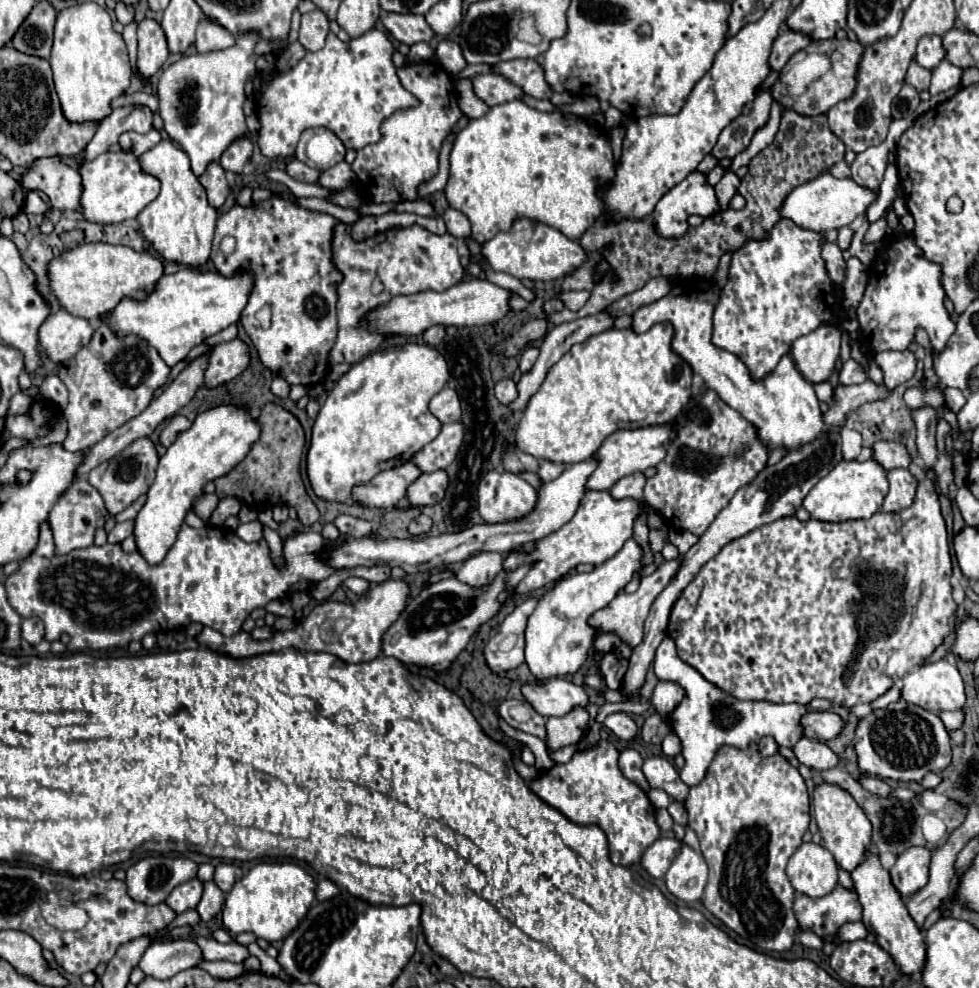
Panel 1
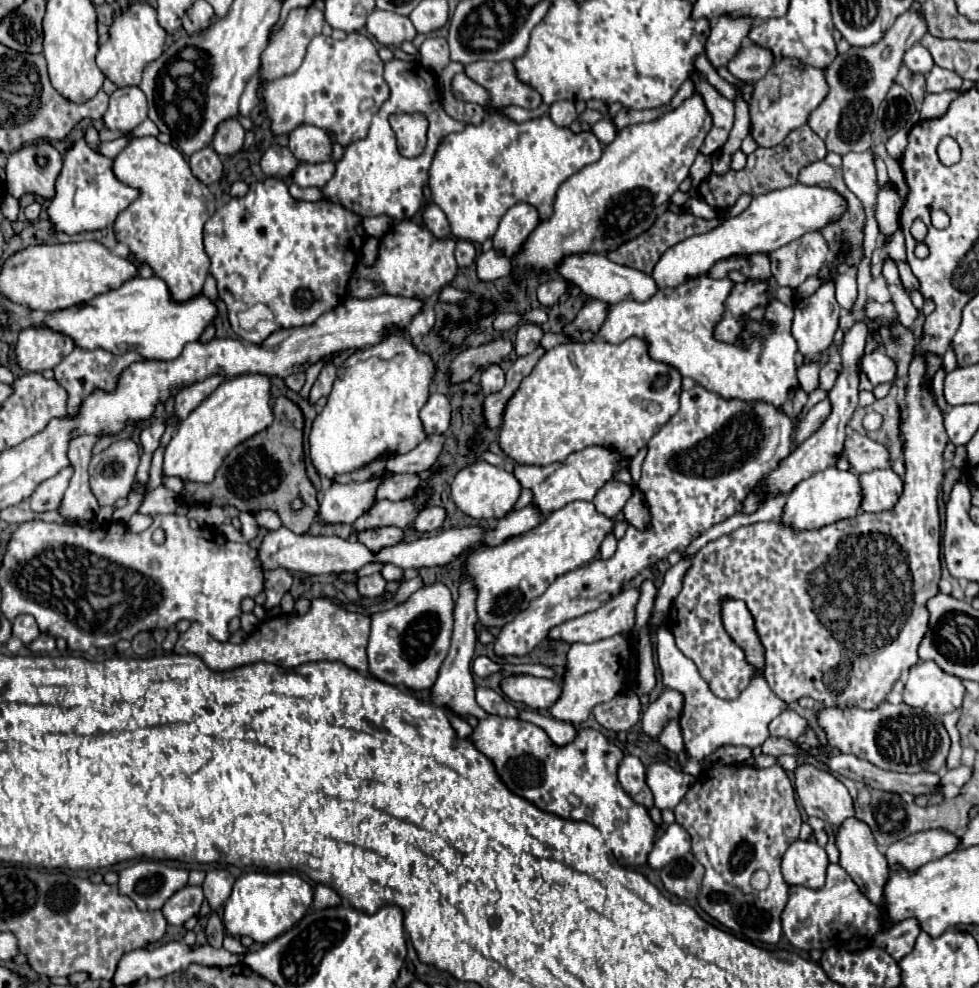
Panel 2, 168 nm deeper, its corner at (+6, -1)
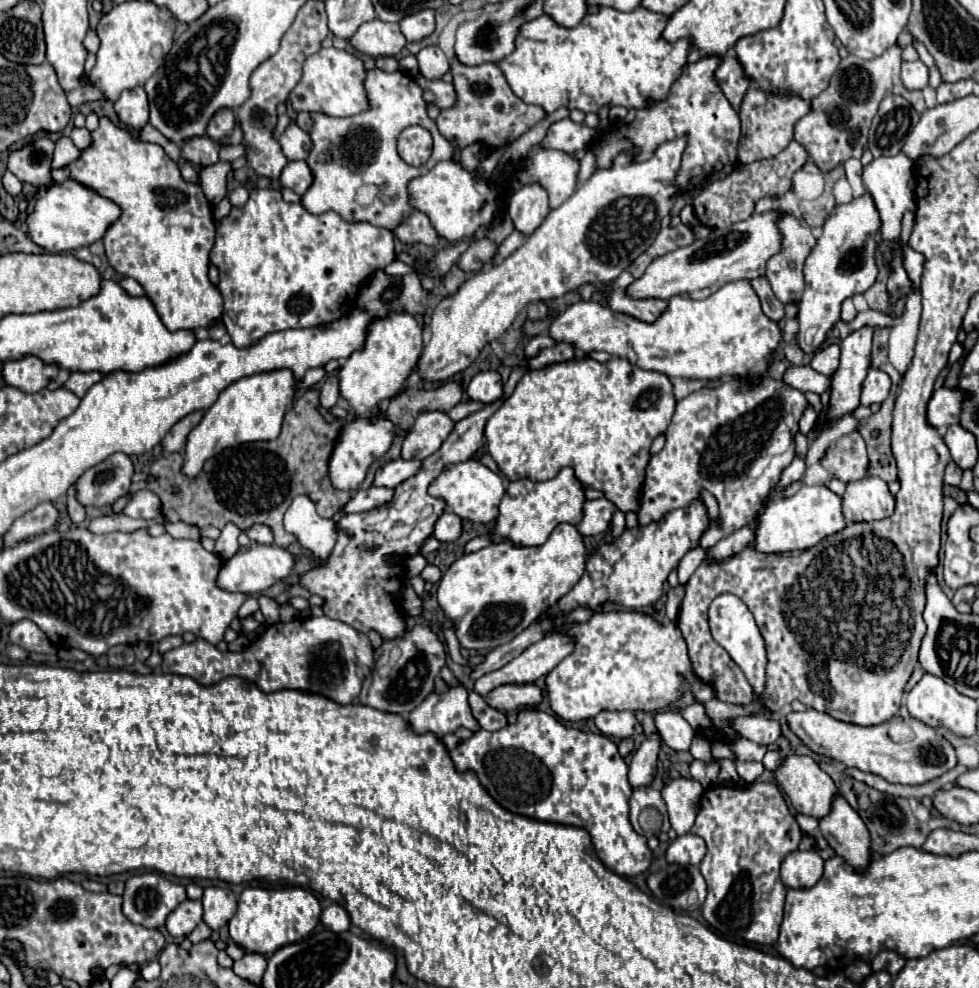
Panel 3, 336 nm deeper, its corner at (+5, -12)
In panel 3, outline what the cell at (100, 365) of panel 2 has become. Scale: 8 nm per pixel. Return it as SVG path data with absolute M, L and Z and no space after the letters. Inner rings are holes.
M70 373L68 381L64 383L66 389L70 389L72 393L76 393L78 397L84 397L84 393L90 389L90 385L98 383L102 379L102 373Z

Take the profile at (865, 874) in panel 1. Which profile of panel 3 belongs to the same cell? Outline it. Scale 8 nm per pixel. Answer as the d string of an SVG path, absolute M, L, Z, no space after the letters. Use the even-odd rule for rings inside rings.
M840 793L834 795L832 809L820 819L818 829L836 855L854 869L864 869L870 863L870 833Z

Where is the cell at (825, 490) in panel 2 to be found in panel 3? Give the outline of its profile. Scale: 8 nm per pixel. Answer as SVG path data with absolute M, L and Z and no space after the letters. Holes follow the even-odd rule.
M802 485L792 497L774 497L756 519L754 549L758 553L784 553L796 549L810 549L824 537L834 535L846 527L842 515L842 499L824 485Z

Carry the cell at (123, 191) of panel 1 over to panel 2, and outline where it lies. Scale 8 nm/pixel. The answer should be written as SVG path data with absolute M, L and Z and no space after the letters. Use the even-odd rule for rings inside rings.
M79 140L63 160L63 170L55 184L55 198L49 202L49 218L55 230L77 234L87 230L103 230L113 226L117 214L121 214L133 200L139 198L139 190L123 184L113 174L113 158L93 152L85 140Z

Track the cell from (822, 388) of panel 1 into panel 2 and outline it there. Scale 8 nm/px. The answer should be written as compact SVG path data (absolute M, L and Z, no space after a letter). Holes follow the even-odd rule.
M812 362L801 366L797 370L800 387L805 392L813 392L815 388L819 388L819 370L821 366L817 362Z

